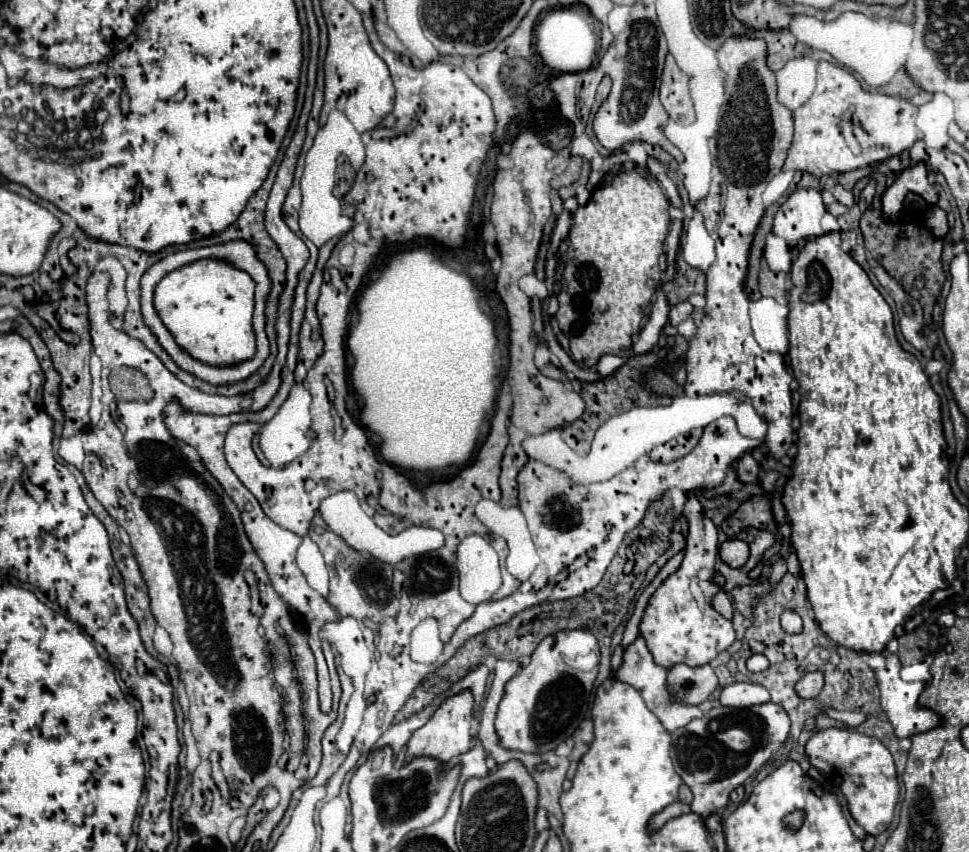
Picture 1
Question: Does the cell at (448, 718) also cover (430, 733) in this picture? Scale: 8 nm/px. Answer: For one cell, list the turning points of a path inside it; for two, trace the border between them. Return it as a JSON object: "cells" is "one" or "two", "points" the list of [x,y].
{"cells":"one","points":[[440,727]]}

